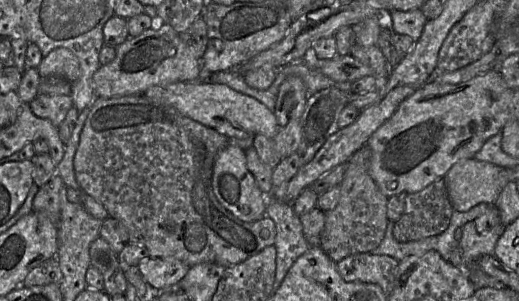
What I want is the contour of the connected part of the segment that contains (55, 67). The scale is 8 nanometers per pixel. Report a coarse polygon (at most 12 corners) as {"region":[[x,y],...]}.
{"region":[[55,48],[43,57],[40,77],[58,76],[71,83],[81,74],[69,49]]}

